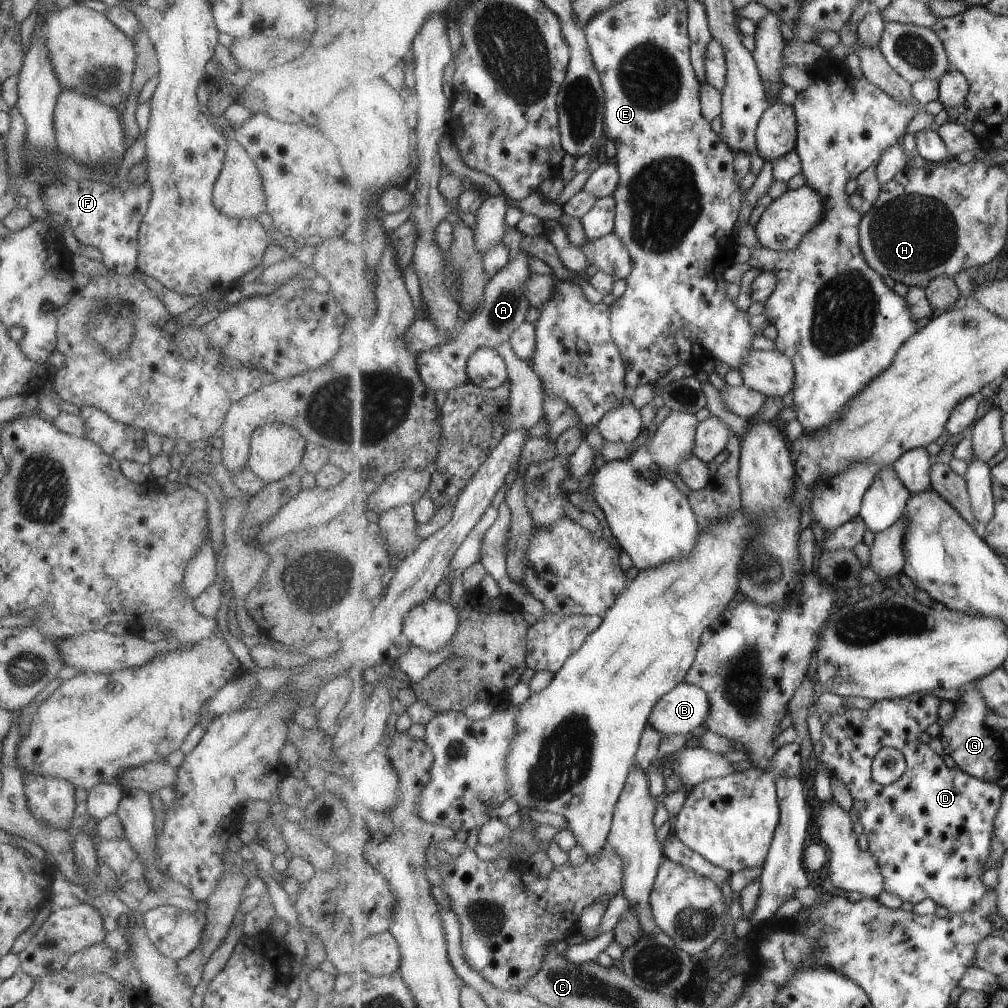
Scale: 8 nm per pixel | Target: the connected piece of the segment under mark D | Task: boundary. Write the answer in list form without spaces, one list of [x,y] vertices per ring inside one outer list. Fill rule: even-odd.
[[[915,693],[893,700],[874,701],[869,710],[847,708],[845,712],[831,715],[822,727],[819,760],[825,764],[830,777],[841,780],[849,790],[853,811],[860,817],[869,842],[869,852],[877,857],[884,872],[885,891],[915,904],[931,898],[938,907],[957,914],[976,907],[989,889],[981,876],[992,847],[994,822],[1005,788],[979,780],[959,768],[949,768],[931,746],[919,740],[931,724],[938,723],[942,701],[935,694]],[[885,747],[900,750],[908,764],[907,772],[890,785],[879,784],[872,776],[875,755]]]

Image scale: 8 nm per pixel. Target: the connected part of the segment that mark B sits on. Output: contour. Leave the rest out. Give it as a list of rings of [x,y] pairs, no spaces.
[[[686,680],[661,696],[649,722],[664,734],[694,734],[712,711],[712,700],[704,688]]]

